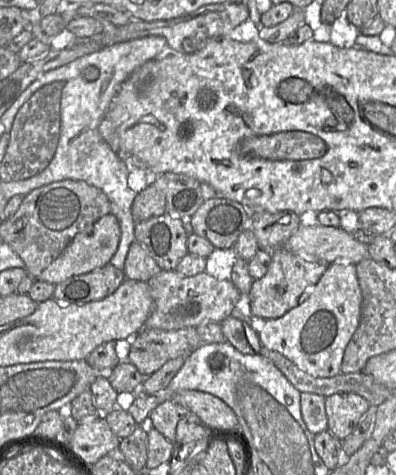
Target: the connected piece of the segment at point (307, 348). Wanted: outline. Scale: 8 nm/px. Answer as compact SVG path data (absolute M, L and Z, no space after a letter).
M334 262L297 306L280 318L264 320L258 338L262 346L279 352L313 377L337 376L341 373L345 348L360 322L361 303L356 264Z

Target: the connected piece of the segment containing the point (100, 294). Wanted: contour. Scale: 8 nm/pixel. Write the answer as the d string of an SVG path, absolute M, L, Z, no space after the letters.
M108 263L55 285L53 299L62 304L76 305L102 300L111 295L125 279L123 270Z

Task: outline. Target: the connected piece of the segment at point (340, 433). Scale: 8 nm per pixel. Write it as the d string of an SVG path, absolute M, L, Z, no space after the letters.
M336 393L326 397L328 430L341 441L348 437L360 420L371 414L369 402L356 393Z

